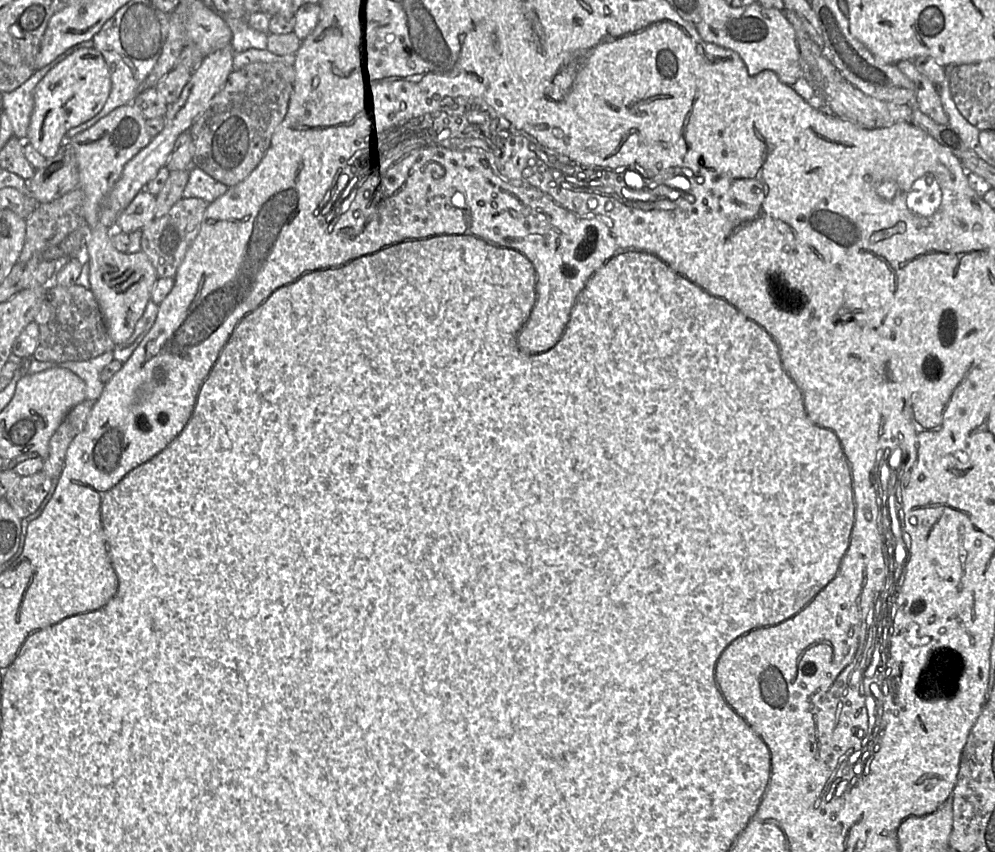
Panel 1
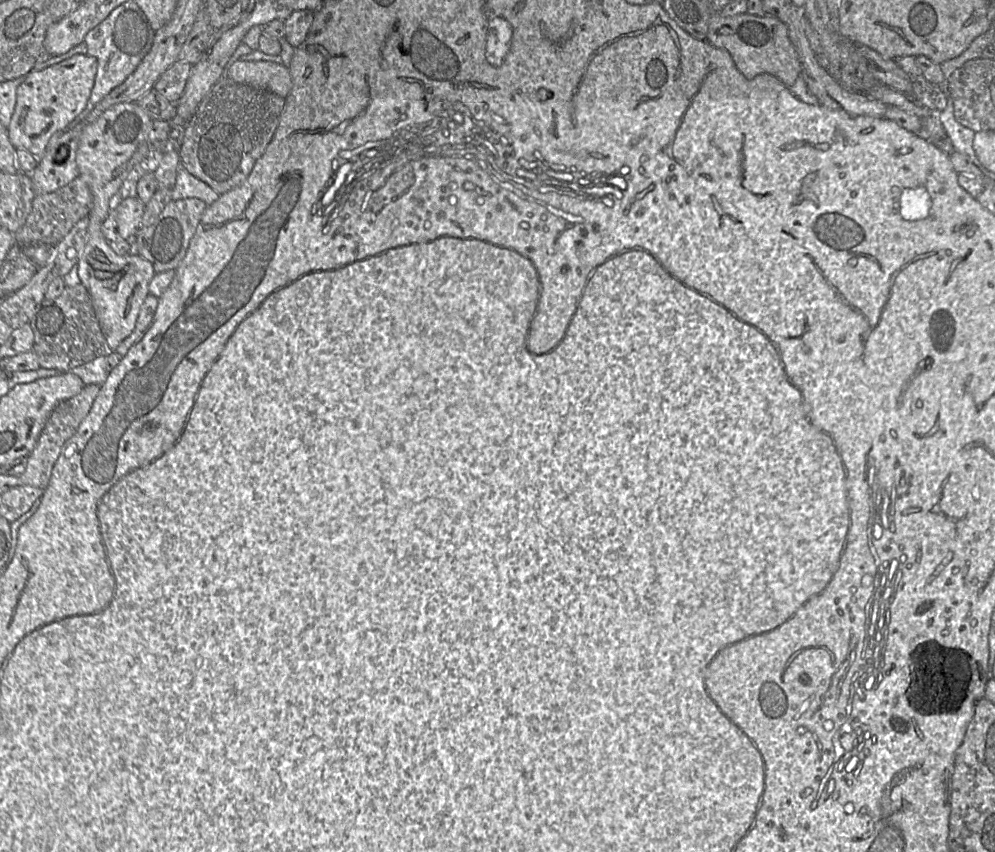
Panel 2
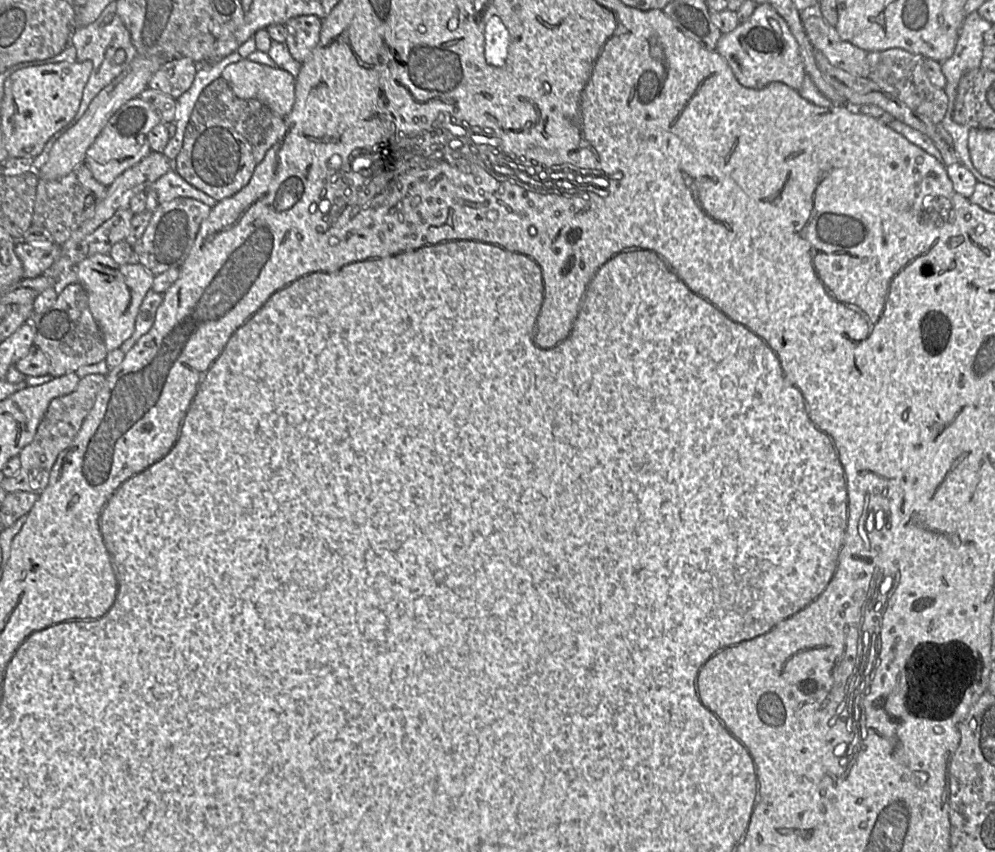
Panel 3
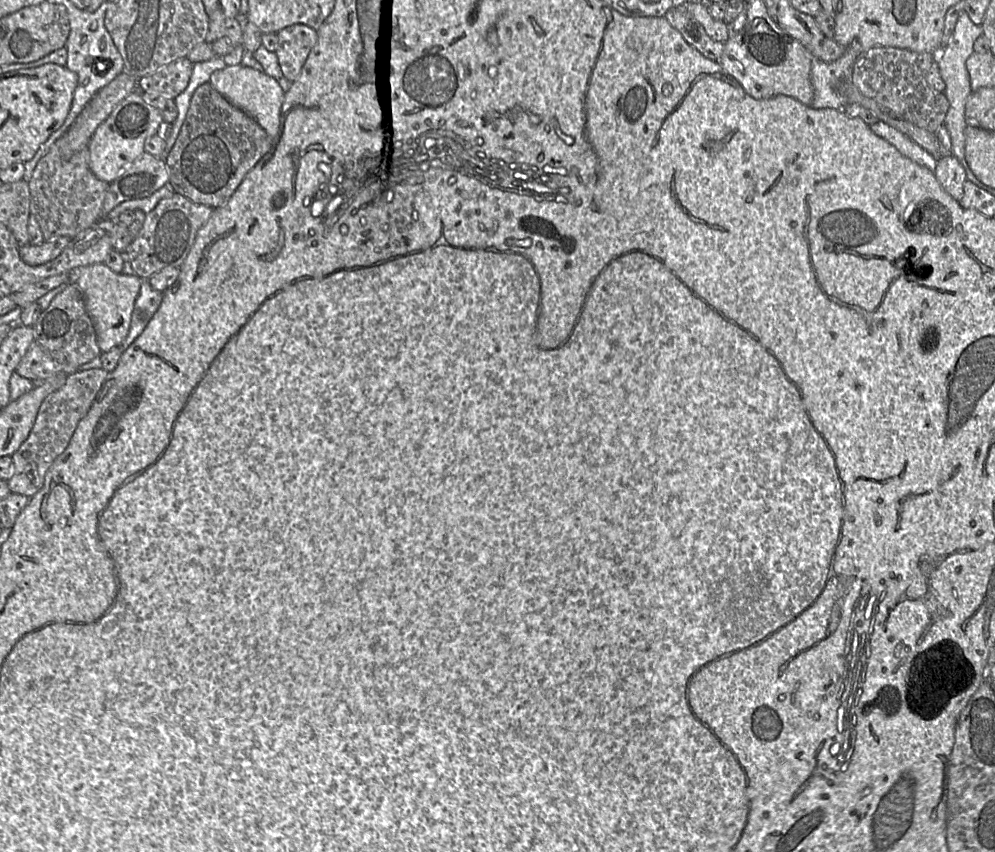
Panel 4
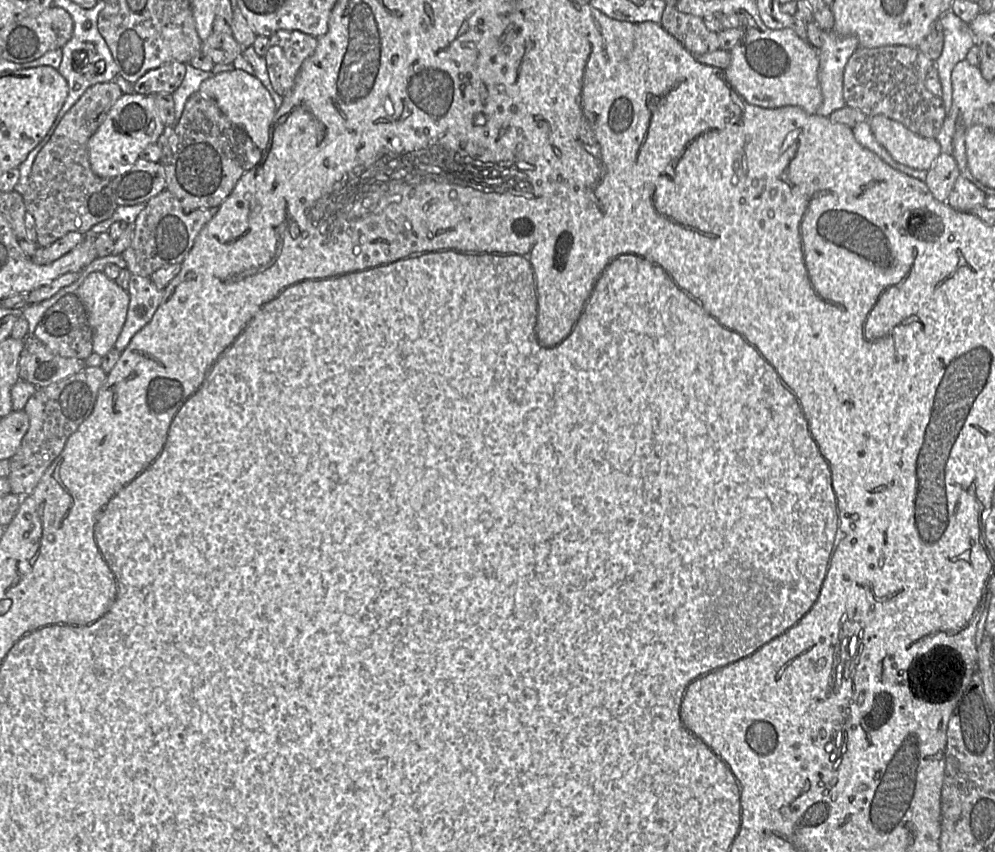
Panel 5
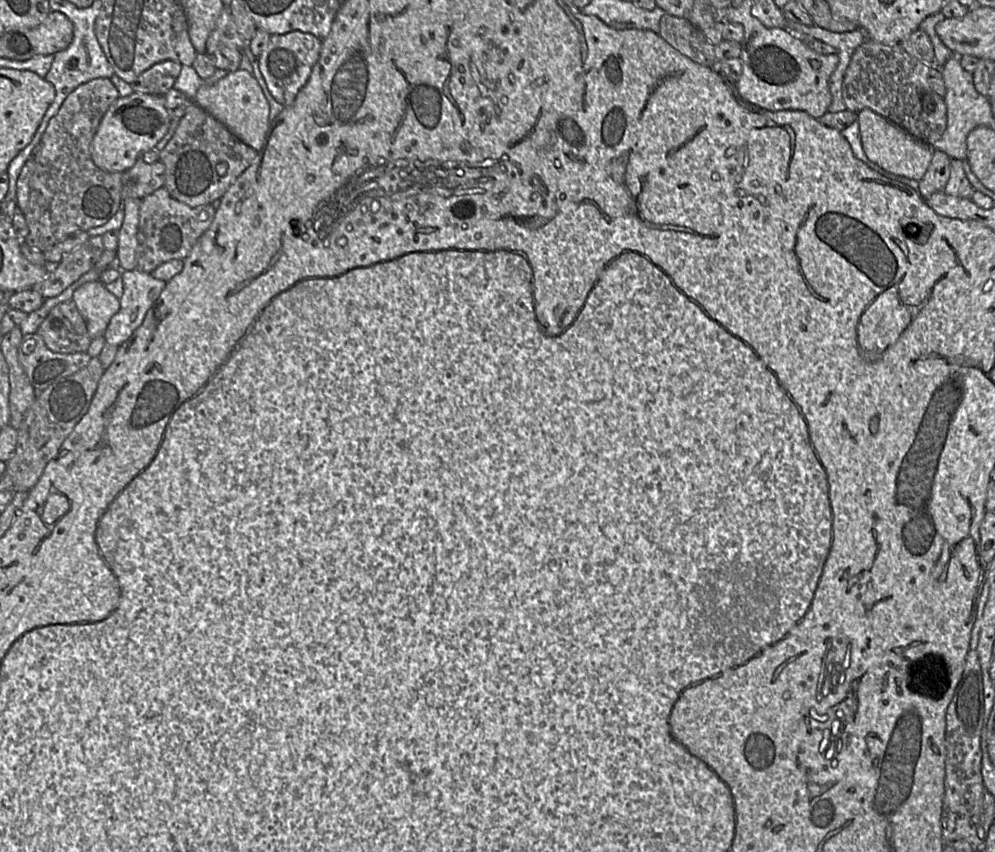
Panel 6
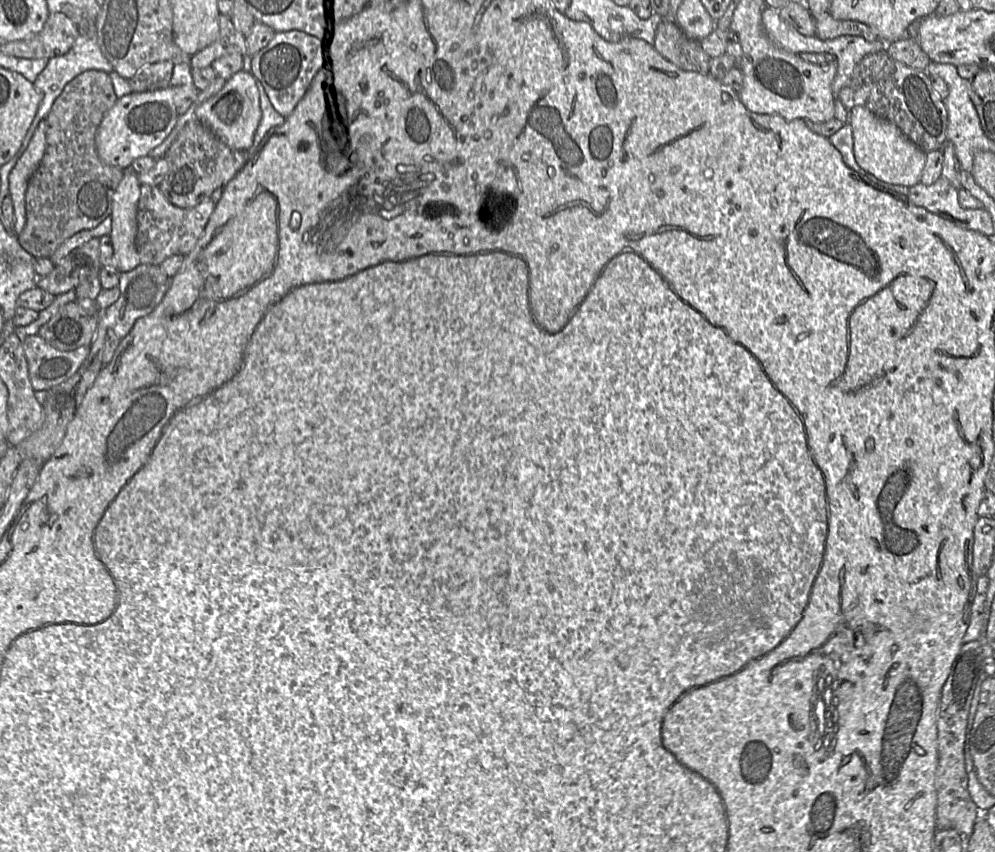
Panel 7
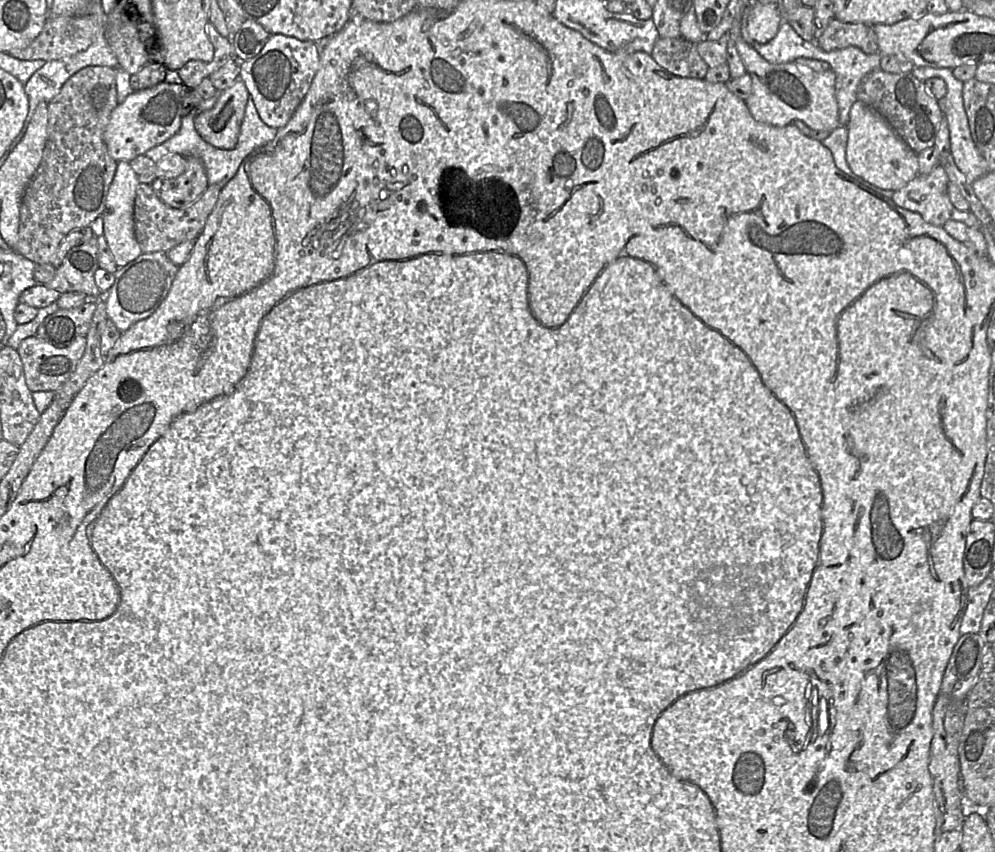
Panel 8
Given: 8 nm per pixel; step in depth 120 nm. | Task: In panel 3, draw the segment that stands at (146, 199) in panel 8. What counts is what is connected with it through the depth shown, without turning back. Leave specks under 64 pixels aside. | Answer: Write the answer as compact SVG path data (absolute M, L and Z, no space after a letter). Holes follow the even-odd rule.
M178 197L161 203L152 212L151 219L140 239L132 245L138 263L153 275L171 268L179 268L187 257L201 222L208 216L211 207L193 198Z

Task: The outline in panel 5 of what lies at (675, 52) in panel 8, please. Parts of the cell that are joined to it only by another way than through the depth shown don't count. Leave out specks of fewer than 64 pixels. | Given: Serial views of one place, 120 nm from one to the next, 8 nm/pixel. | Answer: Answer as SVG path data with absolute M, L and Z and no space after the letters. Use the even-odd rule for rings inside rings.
M666 5L661 19L662 27L675 37L693 56L719 49L718 33L710 31L704 19L678 11Z

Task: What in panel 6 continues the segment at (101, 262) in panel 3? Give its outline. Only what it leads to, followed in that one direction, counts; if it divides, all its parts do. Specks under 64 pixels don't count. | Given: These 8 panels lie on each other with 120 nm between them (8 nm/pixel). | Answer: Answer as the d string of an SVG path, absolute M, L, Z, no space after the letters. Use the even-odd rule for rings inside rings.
M100 280L90 281L76 289L72 300L85 320L91 339L104 336L110 319L120 308L120 300Z

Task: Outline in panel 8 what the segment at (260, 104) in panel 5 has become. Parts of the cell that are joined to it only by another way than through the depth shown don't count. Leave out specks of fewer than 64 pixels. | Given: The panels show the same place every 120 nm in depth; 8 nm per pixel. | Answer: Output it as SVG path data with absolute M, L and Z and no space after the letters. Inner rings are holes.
M238 78L235 83L221 92L214 105L202 111L195 118L195 129L201 138L210 145L221 149L232 149L236 146L245 108L250 98L245 83Z

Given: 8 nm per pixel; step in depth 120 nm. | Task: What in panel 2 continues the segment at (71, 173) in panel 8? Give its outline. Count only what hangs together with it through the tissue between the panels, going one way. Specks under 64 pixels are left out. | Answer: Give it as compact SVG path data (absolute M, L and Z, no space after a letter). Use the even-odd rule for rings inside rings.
M80 176L54 192L35 195L25 224L15 233L16 244L23 247L32 242L59 243L77 222L89 214L91 206L92 193Z

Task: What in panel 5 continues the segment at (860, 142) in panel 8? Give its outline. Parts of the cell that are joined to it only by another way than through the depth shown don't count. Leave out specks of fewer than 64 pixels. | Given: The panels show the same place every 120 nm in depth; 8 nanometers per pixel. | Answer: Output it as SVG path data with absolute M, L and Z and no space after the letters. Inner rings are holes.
M885 115L868 117L868 122L877 142L900 164L927 171L941 153L936 138L919 136Z

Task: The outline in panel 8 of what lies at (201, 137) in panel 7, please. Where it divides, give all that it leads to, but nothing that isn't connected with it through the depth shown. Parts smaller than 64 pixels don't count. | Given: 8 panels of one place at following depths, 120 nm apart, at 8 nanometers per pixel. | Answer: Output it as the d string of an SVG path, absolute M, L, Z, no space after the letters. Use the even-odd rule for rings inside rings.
M186 157L186 167L177 177L156 177L150 184L155 194L168 206L186 208L209 186L205 167L196 157Z

